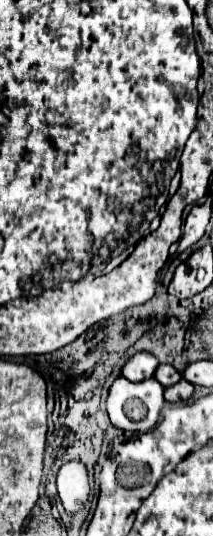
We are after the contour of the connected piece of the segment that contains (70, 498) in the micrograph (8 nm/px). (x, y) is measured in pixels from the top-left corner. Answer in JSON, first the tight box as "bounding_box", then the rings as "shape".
{"bounding_box":[58,460,90,512],"shape":[[[78,460],[66,462],[58,472],[58,496],[66,512],[78,512],[86,506],[90,494],[86,466]]]}

